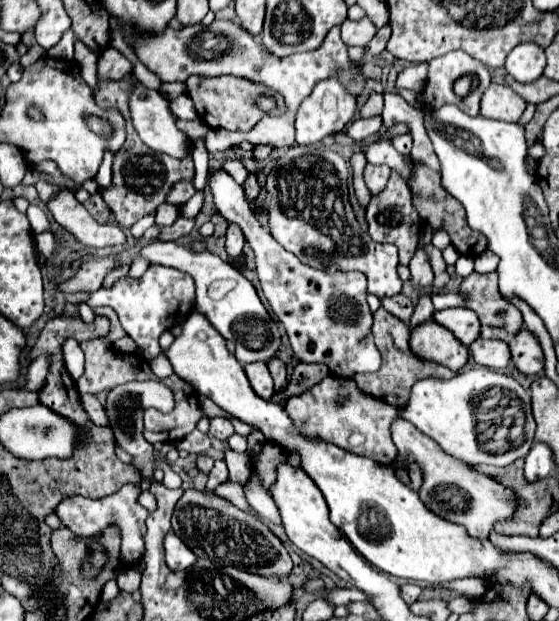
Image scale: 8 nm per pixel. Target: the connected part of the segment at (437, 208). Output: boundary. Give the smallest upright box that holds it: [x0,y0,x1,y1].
[408,165,488,257]

